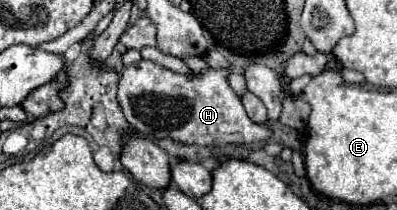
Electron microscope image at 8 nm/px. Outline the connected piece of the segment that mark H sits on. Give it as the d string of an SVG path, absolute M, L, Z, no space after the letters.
M140 61L130 67L124 67L118 87L118 101L122 107L122 113L126 121L142 135L154 135L158 139L170 137L180 143L196 143L196 145L228 145L228 143L254 143L254 141L266 141L272 137L272 129L264 123L254 123L240 103L240 97L230 89L226 81L228 71L226 69L210 69L206 73L194 73L194 77L174 73L170 69L164 69L162 65L156 65L152 61Z

